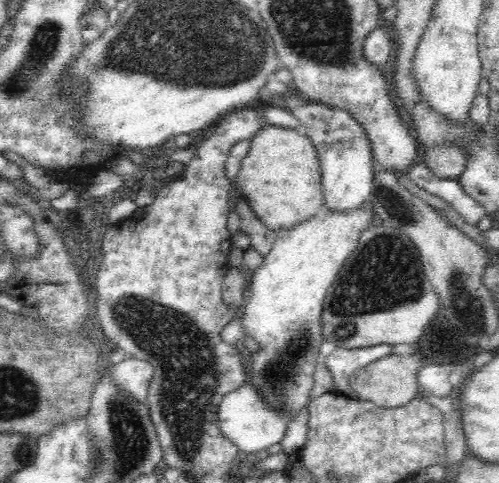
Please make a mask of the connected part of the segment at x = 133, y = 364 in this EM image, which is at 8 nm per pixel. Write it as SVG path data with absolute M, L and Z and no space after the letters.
M127 356L113 368L115 383L119 384L119 387L127 389L131 395L135 395L141 401L145 401L148 396L153 374L155 374L155 367L147 359L133 356Z

